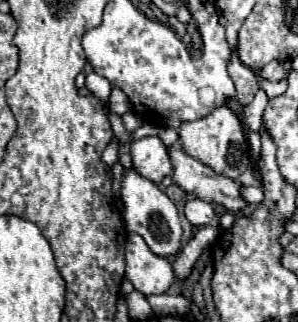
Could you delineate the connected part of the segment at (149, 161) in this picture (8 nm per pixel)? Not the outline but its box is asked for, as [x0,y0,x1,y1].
[131,137,173,183]

